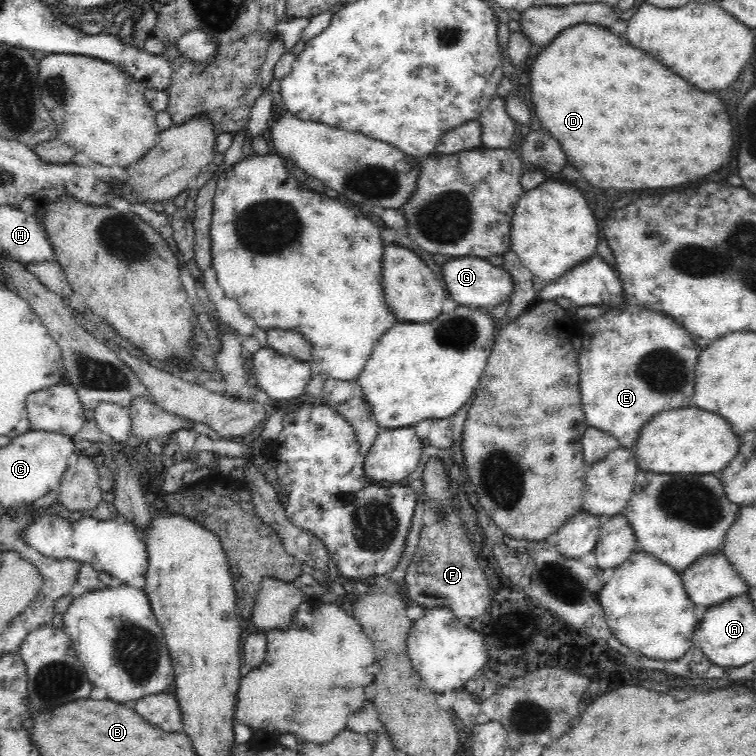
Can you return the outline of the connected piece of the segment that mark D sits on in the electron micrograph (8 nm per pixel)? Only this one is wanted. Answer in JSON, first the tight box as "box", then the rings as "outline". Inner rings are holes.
{"box":[530,24,732,190],"outline":[[[574,24],[543,47],[530,66],[534,114],[560,142],[566,160],[580,170],[588,184],[622,190],[670,188],[706,176],[726,164],[732,150],[732,128],[720,100],[686,84],[656,58],[626,40],[625,36],[610,33],[597,24]]]}

